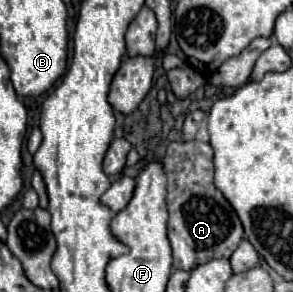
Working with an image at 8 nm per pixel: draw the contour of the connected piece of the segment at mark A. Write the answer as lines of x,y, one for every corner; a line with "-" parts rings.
188,140
172,142
166,148
162,158
164,174
168,178
168,240
172,244
174,268
190,272
192,268
212,260
212,258
230,258
230,254
240,244
244,230
228,200
214,186
214,164
212,164
212,146

